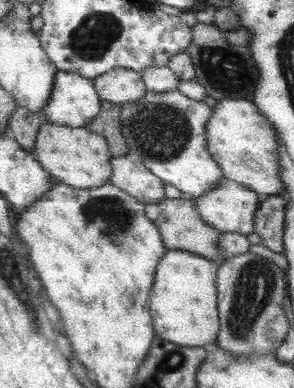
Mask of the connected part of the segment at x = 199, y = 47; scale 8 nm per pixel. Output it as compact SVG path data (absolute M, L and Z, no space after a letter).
M196 23L191 27L194 40L186 52L192 57L197 70L196 80L205 87L206 96L216 102L234 98L234 100L250 100L254 102L259 72L248 46L236 46L226 39L226 32L211 24Z

